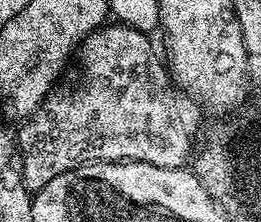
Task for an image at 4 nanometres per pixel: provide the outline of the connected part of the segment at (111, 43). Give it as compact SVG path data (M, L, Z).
M125 25L110 26L99 27L80 44L82 84L74 92L55 90L47 95L42 106L17 128L22 176L26 190L31 193L44 189L52 177L60 177L60 173L75 171L87 163L147 163L185 168L191 158L186 151L190 127L182 120L179 96L163 56L149 48L147 32Z

